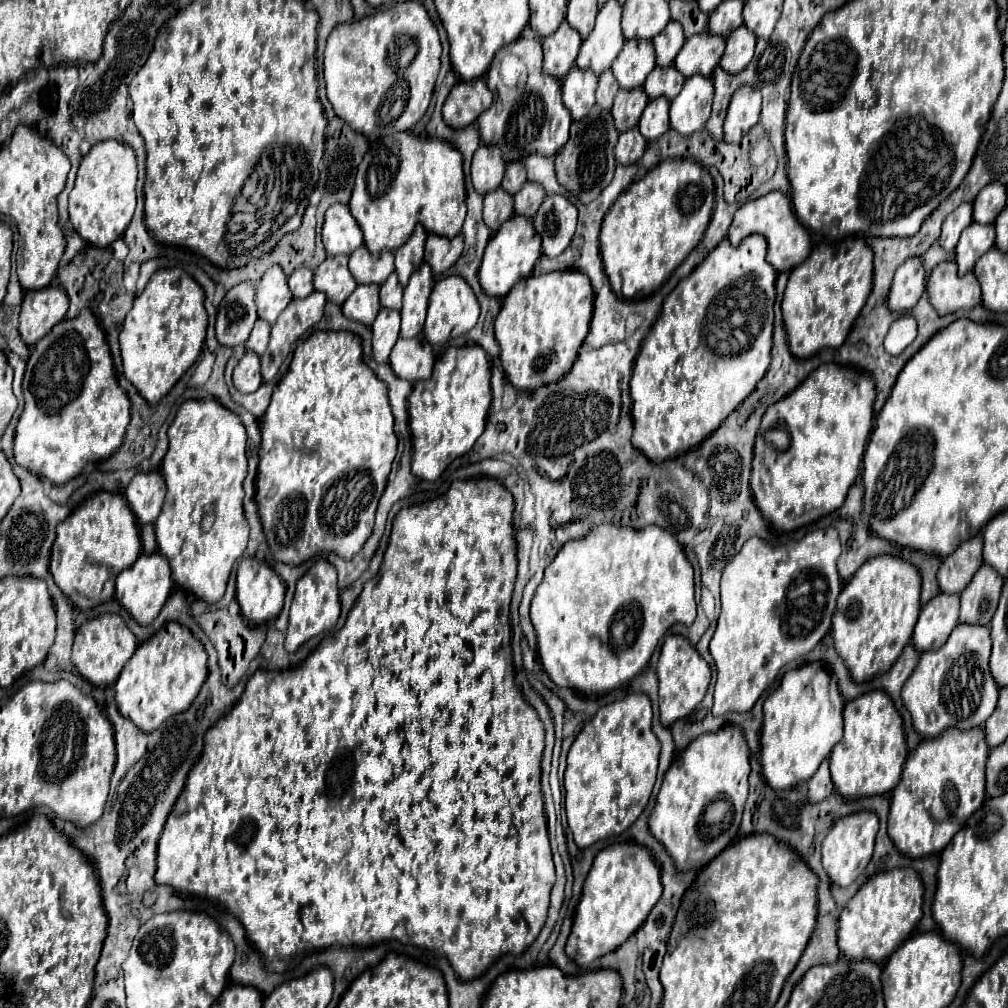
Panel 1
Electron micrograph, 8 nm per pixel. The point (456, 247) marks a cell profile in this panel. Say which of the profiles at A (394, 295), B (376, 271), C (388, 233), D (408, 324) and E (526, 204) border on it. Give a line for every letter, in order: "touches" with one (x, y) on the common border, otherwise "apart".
A: apart
B: apart
C: touches (443, 235)
D: touches (430, 268)
E: apart

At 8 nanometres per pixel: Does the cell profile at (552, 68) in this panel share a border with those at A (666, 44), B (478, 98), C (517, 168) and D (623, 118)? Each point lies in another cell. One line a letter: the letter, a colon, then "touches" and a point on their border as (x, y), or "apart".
A: apart
B: apart
C: apart
D: apart

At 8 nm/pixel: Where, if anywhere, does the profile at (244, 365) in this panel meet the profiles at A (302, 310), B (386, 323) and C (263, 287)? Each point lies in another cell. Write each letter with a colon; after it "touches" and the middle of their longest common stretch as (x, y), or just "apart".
A: touches (260, 369)
B: apart
C: apart

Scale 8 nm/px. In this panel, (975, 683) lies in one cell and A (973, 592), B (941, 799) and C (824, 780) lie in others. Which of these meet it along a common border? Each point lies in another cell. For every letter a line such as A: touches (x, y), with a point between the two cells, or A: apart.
A: touches (974, 624)
B: touches (952, 728)
C: apart

